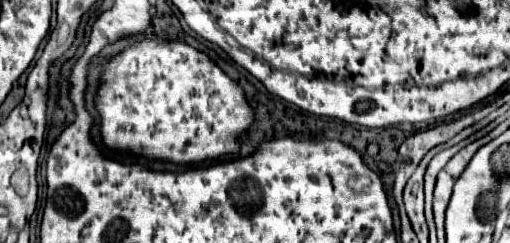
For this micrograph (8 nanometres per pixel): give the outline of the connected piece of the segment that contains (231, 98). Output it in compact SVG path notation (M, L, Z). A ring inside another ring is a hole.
M146 39L108 59L100 79L102 85L98 89L96 103L100 111L102 143L124 153L164 159L172 163L198 163L226 153L236 153L240 149L238 135L254 121L254 111L244 99L244 91L204 53L182 41L166 43L160 39Z

